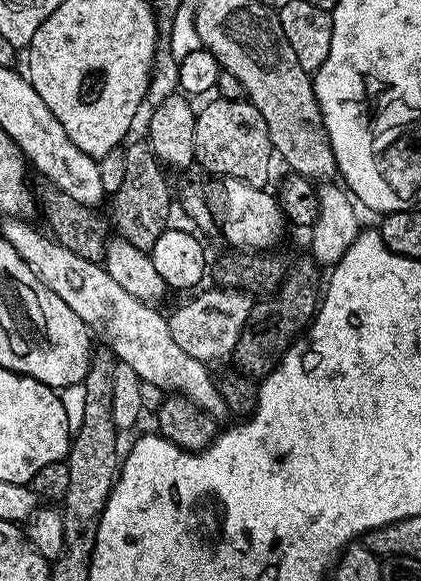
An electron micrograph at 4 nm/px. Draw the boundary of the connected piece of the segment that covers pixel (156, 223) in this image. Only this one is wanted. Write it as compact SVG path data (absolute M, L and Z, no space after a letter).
M149 140L132 141L125 146L124 183L120 183L120 191L112 194L114 225L122 232L119 233L121 240L132 243L138 249L149 251L168 227L169 221L166 220L170 217L170 189L166 186L166 177L162 174L164 169L158 156L150 150Z

